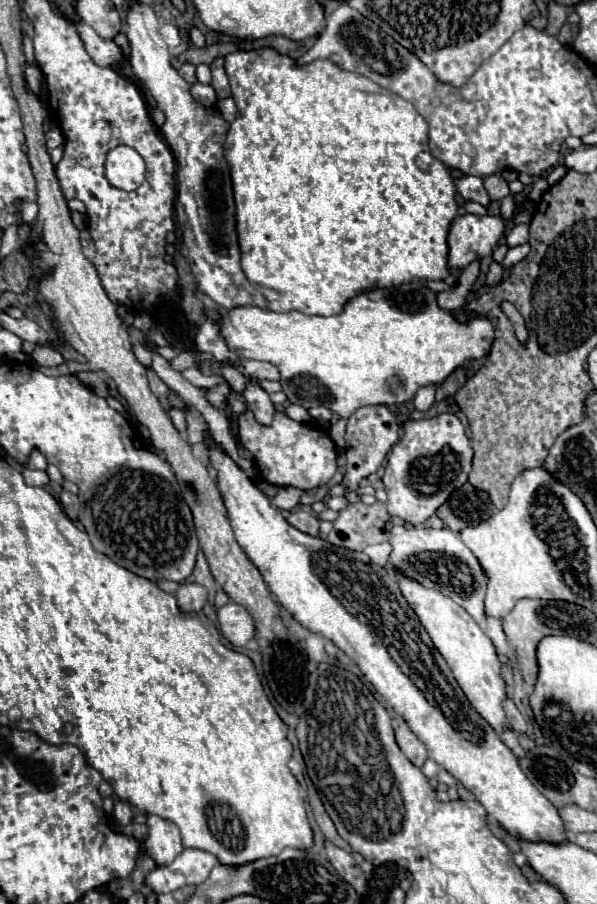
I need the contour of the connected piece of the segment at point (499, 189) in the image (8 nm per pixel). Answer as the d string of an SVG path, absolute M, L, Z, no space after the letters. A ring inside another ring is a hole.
M498 174L486 176L486 178L484 178L484 188L488 190L488 196L490 196L492 200L502 200L502 198L506 198L506 196L510 194L508 182L506 182L502 176L498 176Z

